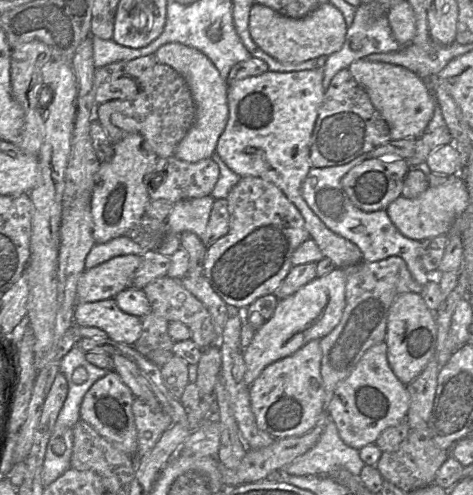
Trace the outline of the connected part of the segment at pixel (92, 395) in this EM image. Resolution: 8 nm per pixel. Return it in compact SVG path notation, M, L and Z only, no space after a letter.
M112 370L98 379L86 392L80 406L80 419L91 425L101 436L117 449L134 456L137 450L137 430L132 410L133 393Z

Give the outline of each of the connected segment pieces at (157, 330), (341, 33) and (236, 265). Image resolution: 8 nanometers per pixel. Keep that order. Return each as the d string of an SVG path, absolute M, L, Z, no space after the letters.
M149 312L142 318L142 331L133 344L135 349L159 367L166 364L173 356L175 341L168 334L169 322Z
M330 2L319 4L307 16L295 19L254 3L250 10L249 31L255 43L283 63L302 63L338 52L346 40L348 26L342 13Z
M245 176L230 190L226 197L228 203L228 210L230 214L230 228L226 235L215 241L211 246L206 248L206 255L204 258L203 275L207 278L214 291L224 300L227 305L236 306L237 308L248 308L257 298L274 293L282 283L283 279L288 274L293 266L291 263L291 256L295 249L304 241L310 238L309 232L305 228L305 221L297 207L289 201L286 195L274 183L267 181L260 177Z

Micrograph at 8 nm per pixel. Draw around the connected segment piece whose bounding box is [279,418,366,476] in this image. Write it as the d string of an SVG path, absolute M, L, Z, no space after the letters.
M329 418L317 443L279 472L303 476L328 475L337 470L347 470L359 476L365 465L359 451L343 442L335 422Z

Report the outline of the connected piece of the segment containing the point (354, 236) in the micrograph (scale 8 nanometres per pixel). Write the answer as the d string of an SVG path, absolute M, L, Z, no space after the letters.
M366 153L347 164L324 168L312 167L302 184L302 196L328 229L359 247L364 261L380 261L380 258L390 256L401 257L412 277L424 286L428 282L428 277L419 257L420 241L404 236L393 224L386 210L365 212L356 207L342 187L342 178L353 167L369 158L370 153Z

